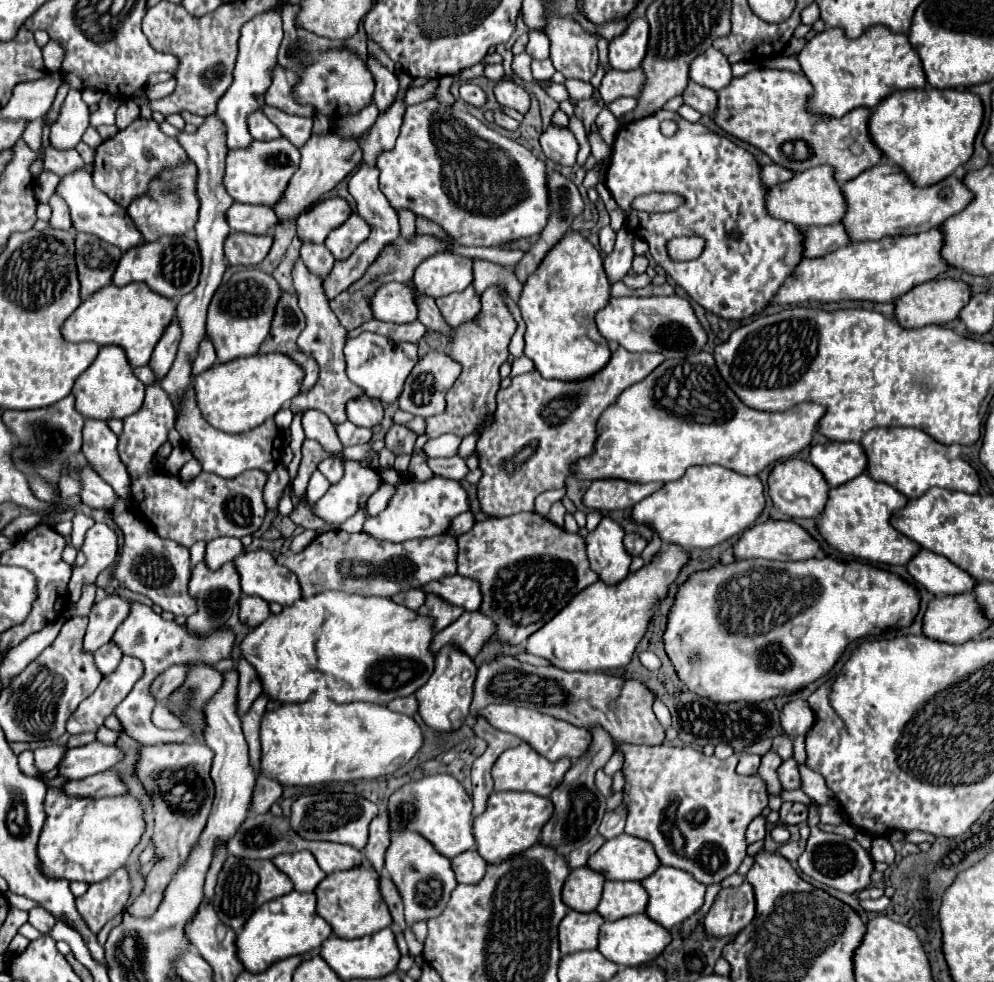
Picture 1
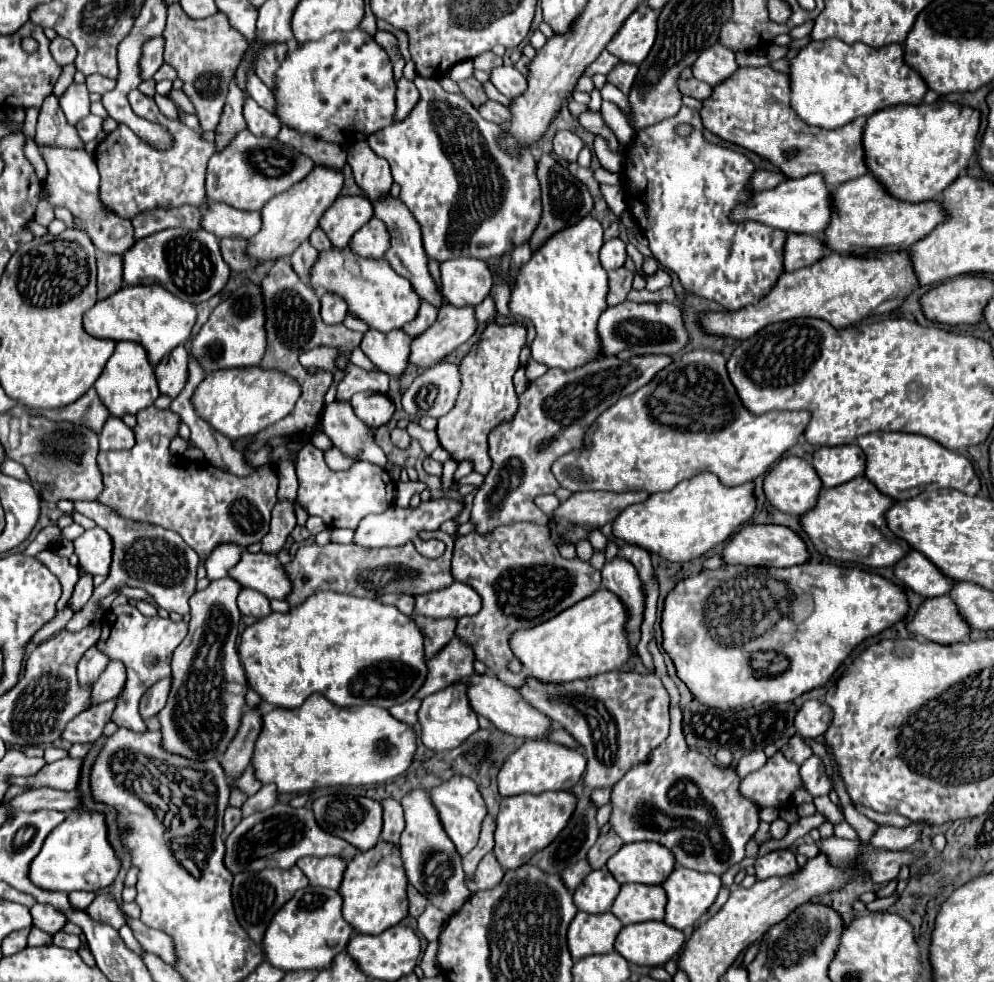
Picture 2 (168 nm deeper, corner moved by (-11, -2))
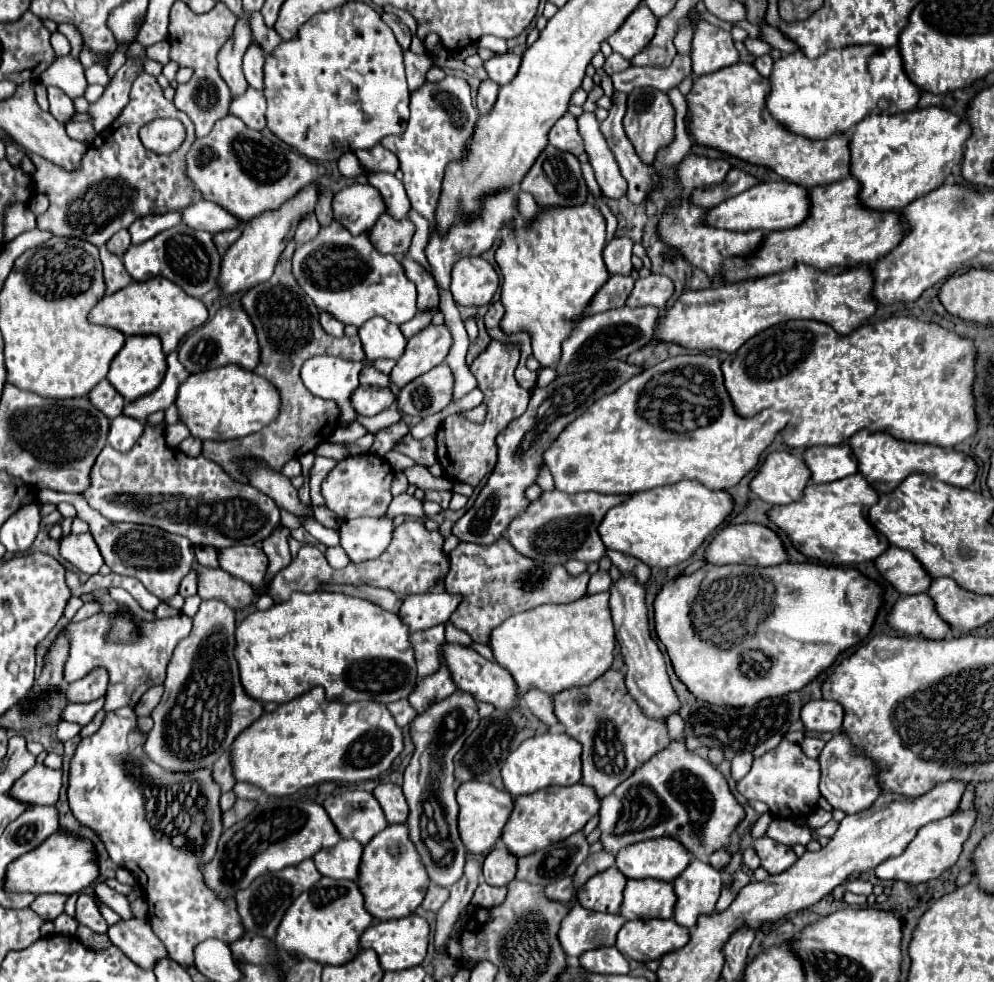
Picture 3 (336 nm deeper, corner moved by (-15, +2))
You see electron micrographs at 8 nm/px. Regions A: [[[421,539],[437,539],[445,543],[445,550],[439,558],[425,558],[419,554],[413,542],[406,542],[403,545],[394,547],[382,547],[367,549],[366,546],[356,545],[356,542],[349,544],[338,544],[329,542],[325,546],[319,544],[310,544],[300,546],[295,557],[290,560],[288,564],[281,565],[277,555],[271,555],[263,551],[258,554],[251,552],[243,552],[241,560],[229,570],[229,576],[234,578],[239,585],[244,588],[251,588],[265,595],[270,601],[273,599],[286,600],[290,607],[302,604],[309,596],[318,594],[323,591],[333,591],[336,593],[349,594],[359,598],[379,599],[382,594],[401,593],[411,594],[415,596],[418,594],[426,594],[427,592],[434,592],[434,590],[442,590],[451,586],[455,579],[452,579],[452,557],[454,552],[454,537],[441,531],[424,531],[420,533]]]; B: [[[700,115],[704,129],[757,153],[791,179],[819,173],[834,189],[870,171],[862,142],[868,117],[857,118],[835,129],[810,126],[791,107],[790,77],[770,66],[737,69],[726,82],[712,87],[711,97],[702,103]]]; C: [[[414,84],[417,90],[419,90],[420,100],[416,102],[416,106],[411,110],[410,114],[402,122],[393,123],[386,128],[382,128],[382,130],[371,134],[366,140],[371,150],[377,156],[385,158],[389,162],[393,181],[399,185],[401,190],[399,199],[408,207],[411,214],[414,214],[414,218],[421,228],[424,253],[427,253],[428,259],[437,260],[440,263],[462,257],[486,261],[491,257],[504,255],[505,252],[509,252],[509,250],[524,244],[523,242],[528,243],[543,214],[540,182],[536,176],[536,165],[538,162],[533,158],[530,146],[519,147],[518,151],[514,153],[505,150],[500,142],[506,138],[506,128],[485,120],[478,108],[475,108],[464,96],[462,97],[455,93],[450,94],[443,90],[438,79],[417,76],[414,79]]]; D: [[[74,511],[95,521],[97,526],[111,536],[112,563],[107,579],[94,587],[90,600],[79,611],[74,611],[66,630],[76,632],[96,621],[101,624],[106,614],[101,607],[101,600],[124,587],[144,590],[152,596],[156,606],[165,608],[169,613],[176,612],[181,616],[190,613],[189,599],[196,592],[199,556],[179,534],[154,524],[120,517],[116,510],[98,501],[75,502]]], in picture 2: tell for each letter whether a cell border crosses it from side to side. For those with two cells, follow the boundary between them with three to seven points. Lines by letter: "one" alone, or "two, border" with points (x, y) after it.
A: two, border (283, 565), (282, 567), (291, 583), (291, 591), (286, 600)
B: one
C: one
D: one

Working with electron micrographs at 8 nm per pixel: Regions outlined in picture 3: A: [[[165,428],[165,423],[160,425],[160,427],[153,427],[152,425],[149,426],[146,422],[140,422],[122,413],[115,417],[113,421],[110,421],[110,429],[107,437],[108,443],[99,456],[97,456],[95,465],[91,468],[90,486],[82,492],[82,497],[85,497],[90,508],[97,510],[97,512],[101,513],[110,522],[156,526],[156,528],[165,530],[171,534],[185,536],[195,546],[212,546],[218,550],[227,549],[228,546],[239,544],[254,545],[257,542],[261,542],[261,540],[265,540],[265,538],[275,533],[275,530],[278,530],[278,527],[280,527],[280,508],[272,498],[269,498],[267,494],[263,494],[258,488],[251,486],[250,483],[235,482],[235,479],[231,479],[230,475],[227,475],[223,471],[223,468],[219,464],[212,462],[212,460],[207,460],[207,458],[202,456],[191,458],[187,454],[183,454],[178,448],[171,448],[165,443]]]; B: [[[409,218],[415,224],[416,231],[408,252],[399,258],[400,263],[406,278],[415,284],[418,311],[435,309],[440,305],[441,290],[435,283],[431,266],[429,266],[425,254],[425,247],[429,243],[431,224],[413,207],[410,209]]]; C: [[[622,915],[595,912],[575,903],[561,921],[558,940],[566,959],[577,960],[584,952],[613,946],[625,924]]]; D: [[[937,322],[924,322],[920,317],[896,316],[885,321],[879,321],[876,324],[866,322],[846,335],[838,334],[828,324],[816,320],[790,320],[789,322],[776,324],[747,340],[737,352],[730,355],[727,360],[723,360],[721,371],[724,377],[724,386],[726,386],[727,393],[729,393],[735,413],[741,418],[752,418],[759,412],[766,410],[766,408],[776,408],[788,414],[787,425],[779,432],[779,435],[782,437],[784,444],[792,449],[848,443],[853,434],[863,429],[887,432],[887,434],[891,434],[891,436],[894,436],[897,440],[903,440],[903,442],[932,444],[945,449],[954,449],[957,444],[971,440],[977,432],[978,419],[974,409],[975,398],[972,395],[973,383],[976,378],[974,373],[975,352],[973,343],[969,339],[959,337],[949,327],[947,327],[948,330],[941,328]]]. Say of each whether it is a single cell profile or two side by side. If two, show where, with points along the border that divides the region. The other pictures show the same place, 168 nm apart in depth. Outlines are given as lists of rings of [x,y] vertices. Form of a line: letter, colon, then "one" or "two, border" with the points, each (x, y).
A: two, border (145, 422), (141, 435), (128, 450), (119, 451), (114, 449), (108, 442)
B: two, border (406, 255), (412, 257), (430, 273)
C: one
D: one

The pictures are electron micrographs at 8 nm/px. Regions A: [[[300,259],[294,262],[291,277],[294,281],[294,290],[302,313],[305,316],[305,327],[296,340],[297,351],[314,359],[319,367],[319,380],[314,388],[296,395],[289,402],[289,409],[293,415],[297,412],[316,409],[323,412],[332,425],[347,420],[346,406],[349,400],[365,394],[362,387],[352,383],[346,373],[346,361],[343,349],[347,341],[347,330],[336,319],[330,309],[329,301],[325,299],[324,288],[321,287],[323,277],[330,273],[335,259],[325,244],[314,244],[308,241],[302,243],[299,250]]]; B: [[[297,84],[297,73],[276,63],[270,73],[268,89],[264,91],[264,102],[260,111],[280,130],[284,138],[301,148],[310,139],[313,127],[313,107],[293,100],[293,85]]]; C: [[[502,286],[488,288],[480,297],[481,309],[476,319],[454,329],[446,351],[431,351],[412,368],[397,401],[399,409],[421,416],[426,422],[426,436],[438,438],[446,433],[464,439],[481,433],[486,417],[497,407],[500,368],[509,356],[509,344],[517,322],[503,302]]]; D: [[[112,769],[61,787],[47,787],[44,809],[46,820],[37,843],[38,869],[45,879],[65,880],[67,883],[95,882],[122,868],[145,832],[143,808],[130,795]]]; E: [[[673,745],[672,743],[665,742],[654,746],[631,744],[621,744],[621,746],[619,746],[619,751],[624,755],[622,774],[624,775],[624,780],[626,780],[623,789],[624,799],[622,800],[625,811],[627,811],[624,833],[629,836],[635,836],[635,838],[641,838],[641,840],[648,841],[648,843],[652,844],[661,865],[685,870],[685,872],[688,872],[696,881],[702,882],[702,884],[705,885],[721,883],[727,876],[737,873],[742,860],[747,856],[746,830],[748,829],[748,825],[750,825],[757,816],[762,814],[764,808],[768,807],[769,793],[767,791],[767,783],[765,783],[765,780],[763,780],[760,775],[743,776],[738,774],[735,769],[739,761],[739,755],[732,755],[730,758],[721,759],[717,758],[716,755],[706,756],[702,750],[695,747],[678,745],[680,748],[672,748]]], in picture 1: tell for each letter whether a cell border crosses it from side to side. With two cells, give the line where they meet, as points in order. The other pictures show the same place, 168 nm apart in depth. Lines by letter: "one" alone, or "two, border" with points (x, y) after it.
A: two, border (300, 259), (313, 272), (322, 277)
B: two, border (264, 102), (287, 112), (312, 117)
C: two, border (446, 351), (460, 365), (461, 371), (445, 394), (445, 407), (439, 413), (425, 418)
D: two, border (60, 787), (66, 794), (71, 796), (98, 798), (125, 794)
E: one

